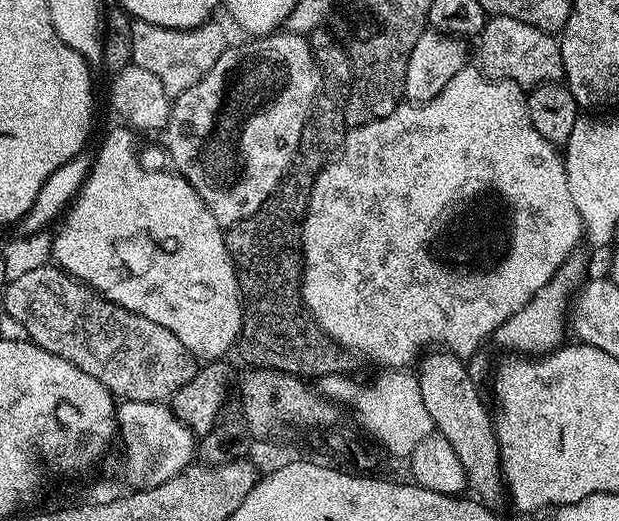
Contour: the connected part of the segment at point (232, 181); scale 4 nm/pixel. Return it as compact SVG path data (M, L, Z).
M277 30L270 36L252 38L247 42L249 44L240 44L237 48L225 47L218 62L214 62L214 66L210 66L210 70L206 70L203 78L194 82L194 86L190 86L172 100L168 125L162 130L164 144L168 147L168 156L172 159L173 165L171 164L171 167L185 180L188 180L190 186L194 186L194 190L202 198L202 202L208 207L210 214L214 214L214 218L221 226L231 226L253 216L280 184L281 178L286 175L289 166L292 165L292 159L300 145L302 128L305 125L304 112L307 111L313 89L316 88L316 69L313 68L312 64L312 59L315 56L308 54L307 36L299 36L296 32L287 30Z

